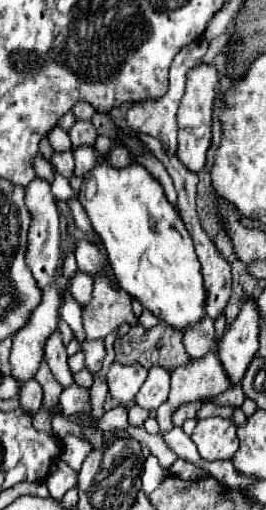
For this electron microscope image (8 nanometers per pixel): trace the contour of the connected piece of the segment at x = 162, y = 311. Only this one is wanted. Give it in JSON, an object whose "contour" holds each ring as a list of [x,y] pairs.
{"contour":[[[104,155],[98,157],[98,165],[94,167],[94,171],[90,171],[90,181],[88,181],[88,173],[84,177],[84,183],[80,187],[78,199],[84,205],[84,211],[92,223],[94,233],[100,237],[100,241],[104,243],[108,261],[112,265],[112,271],[120,283],[120,287],[130,293],[130,297],[138,299],[142,303],[142,307],[150,309],[160,321],[172,325],[174,329],[186,329],[188,325],[194,325],[196,321],[200,321],[200,317],[204,315],[204,301],[206,301],[206,289],[204,289],[204,281],[202,281],[202,273],[200,273],[200,265],[198,265],[198,257],[194,253],[194,243],[192,237],[188,233],[188,229],[184,227],[184,221],[178,217],[178,211],[174,209],[174,215],[170,211],[170,217],[162,217],[160,219],[160,231],[152,231],[150,223],[148,223],[148,211],[142,205],[142,201],[138,201],[138,197],[134,195],[134,189],[130,187],[162,187],[148,171],[144,165],[132,161],[130,165],[116,169],[112,167]]]}

